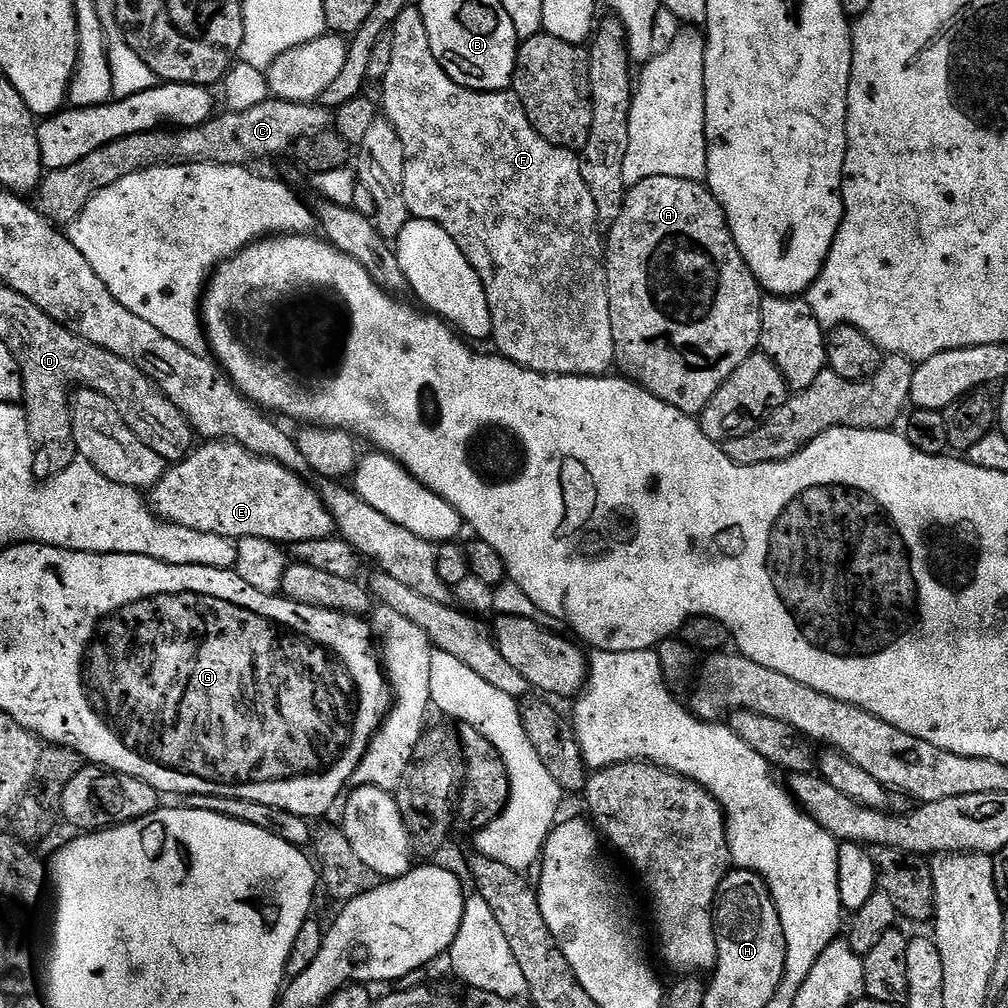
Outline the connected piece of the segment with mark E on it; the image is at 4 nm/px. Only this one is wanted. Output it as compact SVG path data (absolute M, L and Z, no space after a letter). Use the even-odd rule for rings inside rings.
M210 440L201 445L201 448L200 445L193 447L183 460L173 463L150 489L151 511L161 520L169 520L190 530L225 536L233 542L242 538L266 538L281 546L291 546L333 535L334 525L328 507L320 499L319 491L313 485L311 488L301 473L291 472L263 456L253 456L243 444L235 444L233 440Z

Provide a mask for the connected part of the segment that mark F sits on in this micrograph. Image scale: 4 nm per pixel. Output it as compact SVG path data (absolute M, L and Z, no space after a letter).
M409 6L406 10L402 10L402 14L398 14L398 18L392 23L390 29L390 70L386 70L382 87L384 87L384 104L382 100L382 112L388 121L394 126L394 130L398 130L398 138L404 147L404 197L406 198L406 206L408 207L409 217L418 220L429 220L435 224L440 224L442 230L446 230L446 234L450 234L450 238L454 238L454 242L458 246L458 250L462 250L462 254L466 254L466 258L470 262L470 266L474 266L474 270L480 275L482 286L486 290L486 298L490 306L490 314L492 315L492 335L491 339L496 340L499 355L505 360L512 360L516 364L520 364L523 368L528 368L532 372L543 372L554 376L602 376L609 371L608 367L613 367L616 359L616 347L614 346L614 330L610 326L610 298L608 297L608 271L604 268L606 259L606 244L602 239L602 228L600 232L600 224L596 221L598 209L594 202L594 194L590 194L590 186L586 186L586 178L582 178L582 160L577 153L571 152L568 148L556 148L550 142L546 142L546 138L542 138L542 134L538 134L538 130L534 130L534 126L530 122L530 118L526 118L526 110L522 106L522 102L516 97L515 92L505 90L503 92L475 92L469 88L463 88L458 82L454 82L450 78L450 74L446 74L446 70L442 70L442 66L438 62L438 58L434 58L434 50L430 50L430 34L426 34L426 22L422 22L422 14L419 7Z

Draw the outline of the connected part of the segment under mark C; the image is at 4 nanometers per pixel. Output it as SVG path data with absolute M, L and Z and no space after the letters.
M269 98L258 106L250 106L241 112L225 111L225 116L213 115L211 119L202 125L193 128L173 127L171 130L157 130L134 134L130 137L122 137L112 141L108 145L102 145L76 164L58 170L49 171L38 186L37 209L44 218L58 226L66 226L75 221L86 206L87 202L100 190L106 189L125 176L152 167L178 167L183 164L230 164L251 165L251 160L260 160L263 156L276 156L279 152L295 149L296 144L307 136L317 136L320 132L329 131L334 116L329 109L324 108L318 102L299 104L289 100L277 100Z

